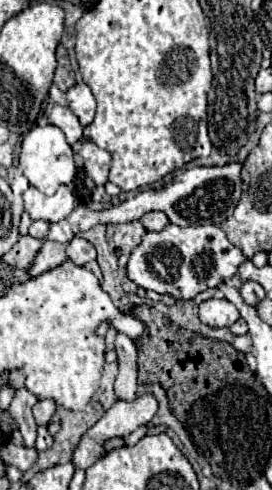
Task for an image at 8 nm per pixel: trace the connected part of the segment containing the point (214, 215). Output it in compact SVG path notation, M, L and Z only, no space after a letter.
M233 161L233 163L221 165L221 167L193 167L193 169L185 169L183 173L175 175L173 183L157 187L157 189L145 189L139 195L121 201L119 205L111 205L107 209L101 209L101 211L79 205L65 219L67 225L64 226L64 223L51 224L48 240L66 243L75 236L77 231L87 231L99 223L113 223L113 225L131 223L149 211L163 211L171 223L183 225L183 227L185 225L207 225L207 223L217 225L233 213L233 209L235 209L235 205L243 193L241 169L243 169L241 161Z

